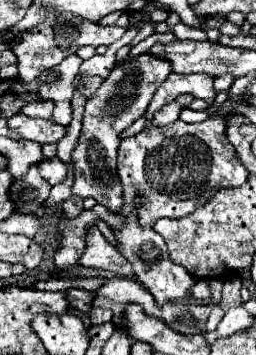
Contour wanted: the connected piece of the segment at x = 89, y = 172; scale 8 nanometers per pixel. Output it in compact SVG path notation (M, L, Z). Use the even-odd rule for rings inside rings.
M143 53L111 69L109 77L103 81L103 85L91 95L91 99L85 105L81 137L71 153L71 167L75 171L73 195L93 197L97 203L107 205L109 209L119 209L119 205L123 203L121 199L123 189L119 185L119 179L115 177L119 135L123 129L127 129L133 121L137 121L147 111L147 105L151 103L155 89L171 73L173 73L171 63L151 53Z

